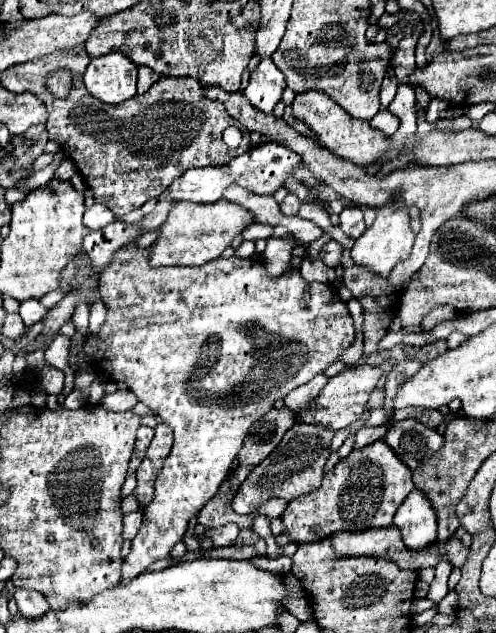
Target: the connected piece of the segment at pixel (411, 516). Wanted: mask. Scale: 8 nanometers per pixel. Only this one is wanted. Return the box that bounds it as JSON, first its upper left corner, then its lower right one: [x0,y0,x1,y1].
[394,490,436,550]

